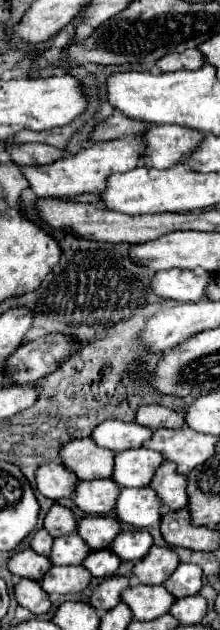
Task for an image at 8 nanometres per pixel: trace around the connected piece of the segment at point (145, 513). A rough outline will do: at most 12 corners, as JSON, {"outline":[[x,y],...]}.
{"outline":[[150,486],[122,488],[116,518],[134,528],[160,524]]}

